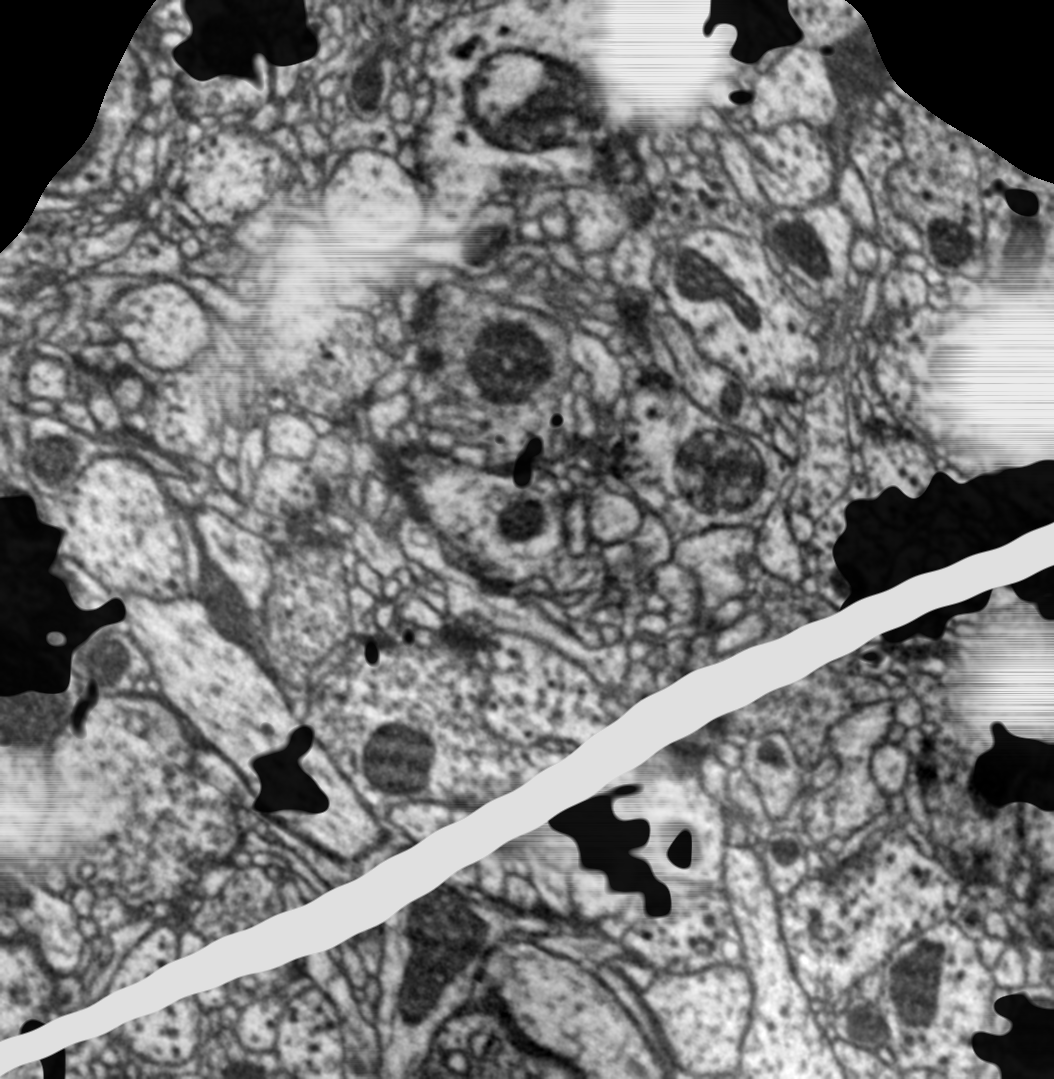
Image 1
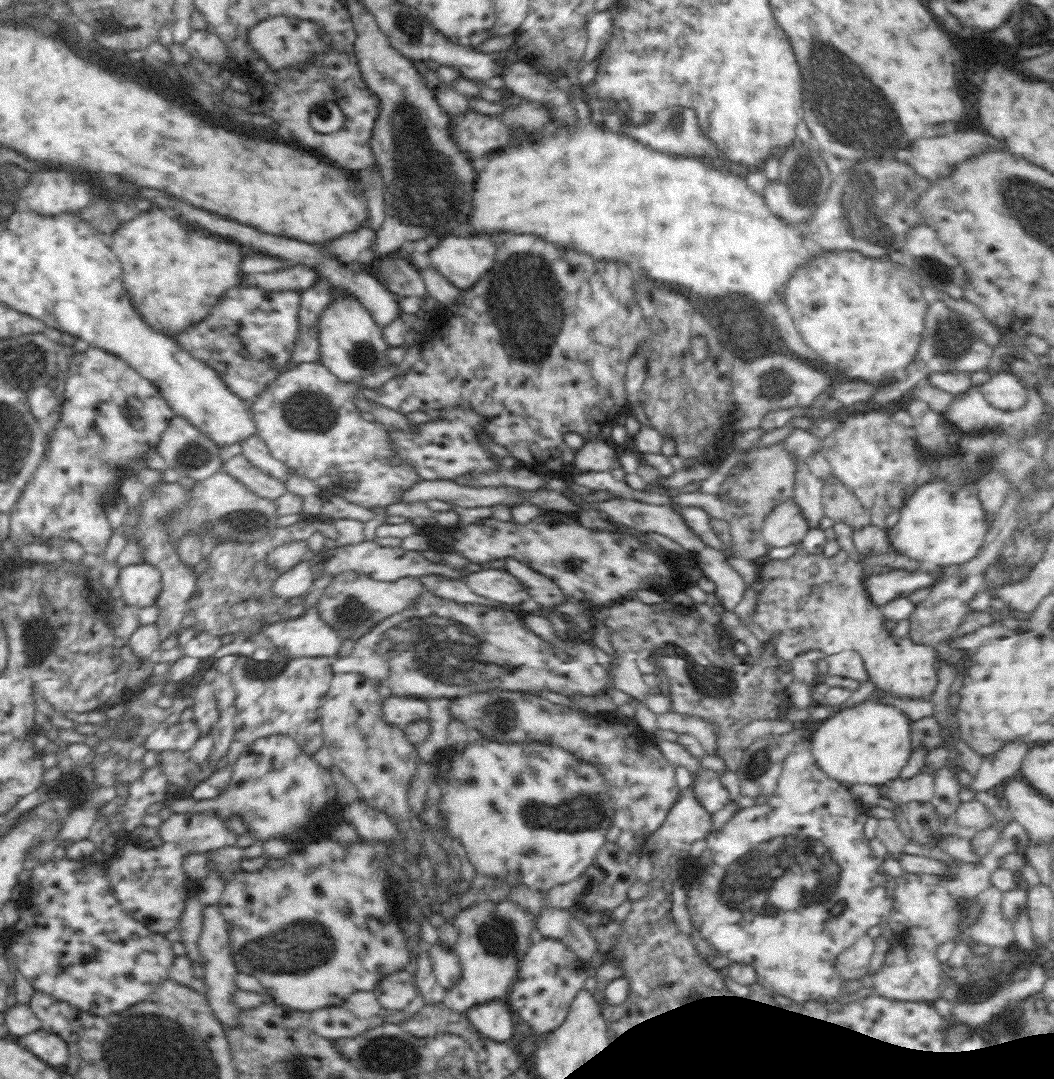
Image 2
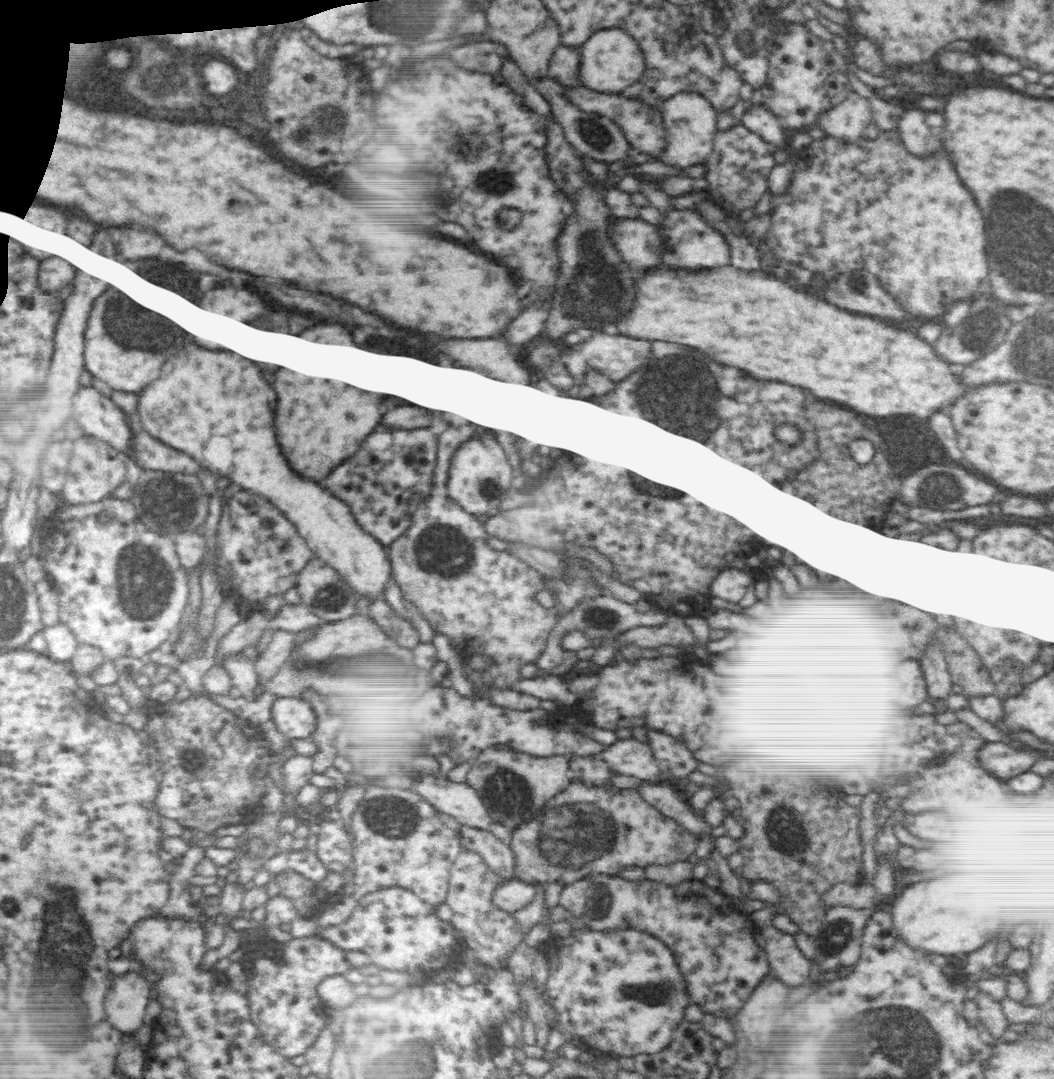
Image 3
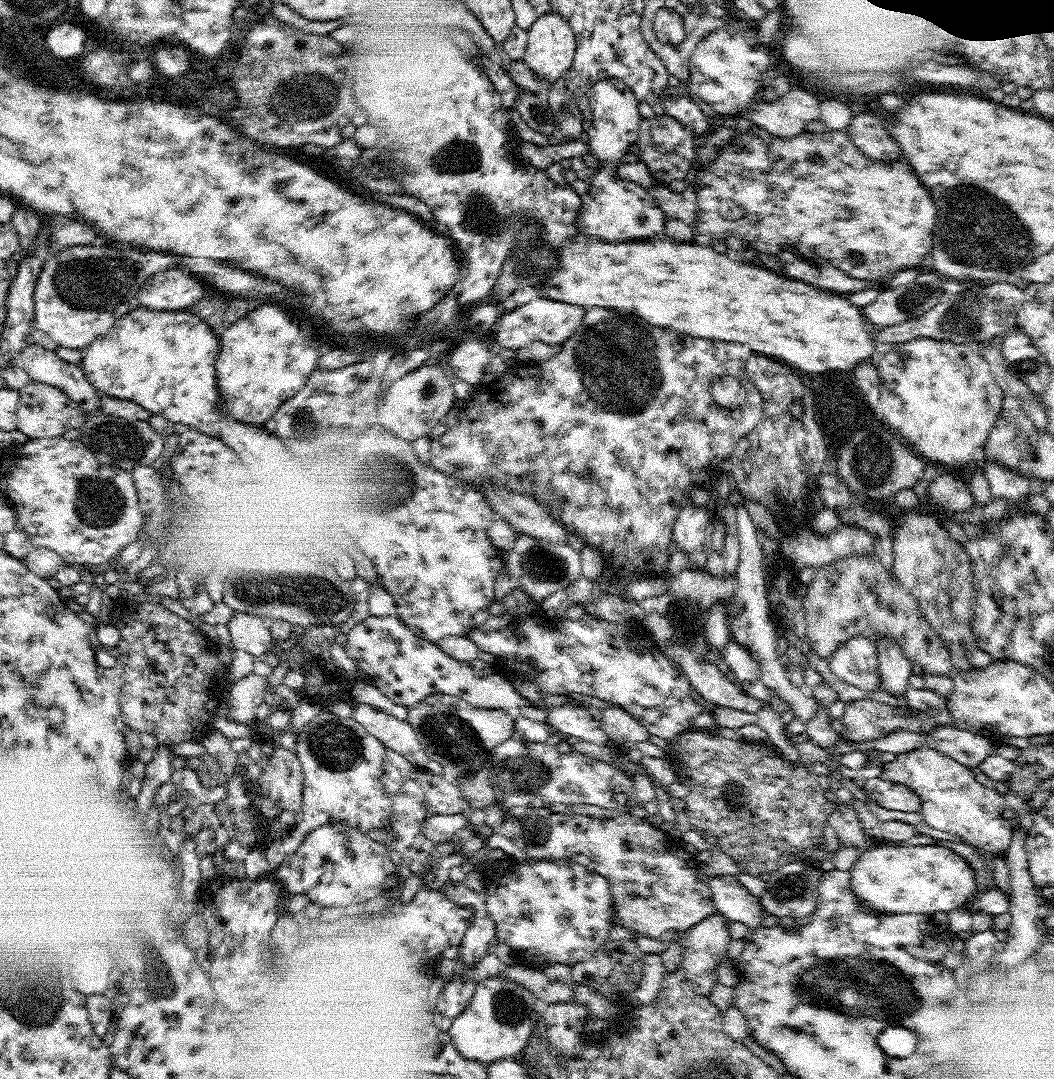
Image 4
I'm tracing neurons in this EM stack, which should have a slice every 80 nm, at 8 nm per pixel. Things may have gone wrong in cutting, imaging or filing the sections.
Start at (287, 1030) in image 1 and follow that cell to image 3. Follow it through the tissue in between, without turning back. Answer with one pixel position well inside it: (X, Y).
(644, 125)

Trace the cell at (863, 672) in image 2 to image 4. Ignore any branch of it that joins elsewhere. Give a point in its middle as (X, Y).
(897, 797)

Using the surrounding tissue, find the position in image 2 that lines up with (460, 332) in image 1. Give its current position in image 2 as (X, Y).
(753, 680)

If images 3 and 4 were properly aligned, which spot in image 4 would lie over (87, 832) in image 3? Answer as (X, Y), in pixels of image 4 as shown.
(51, 735)

